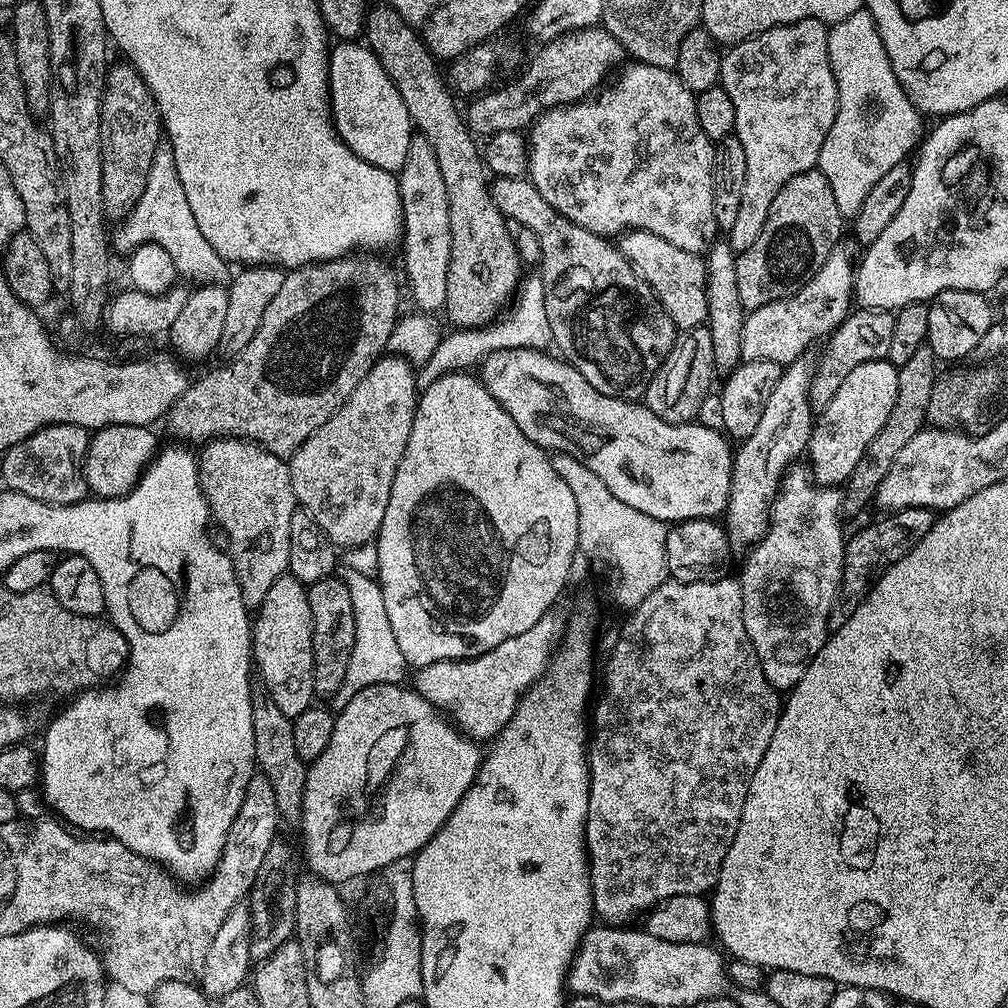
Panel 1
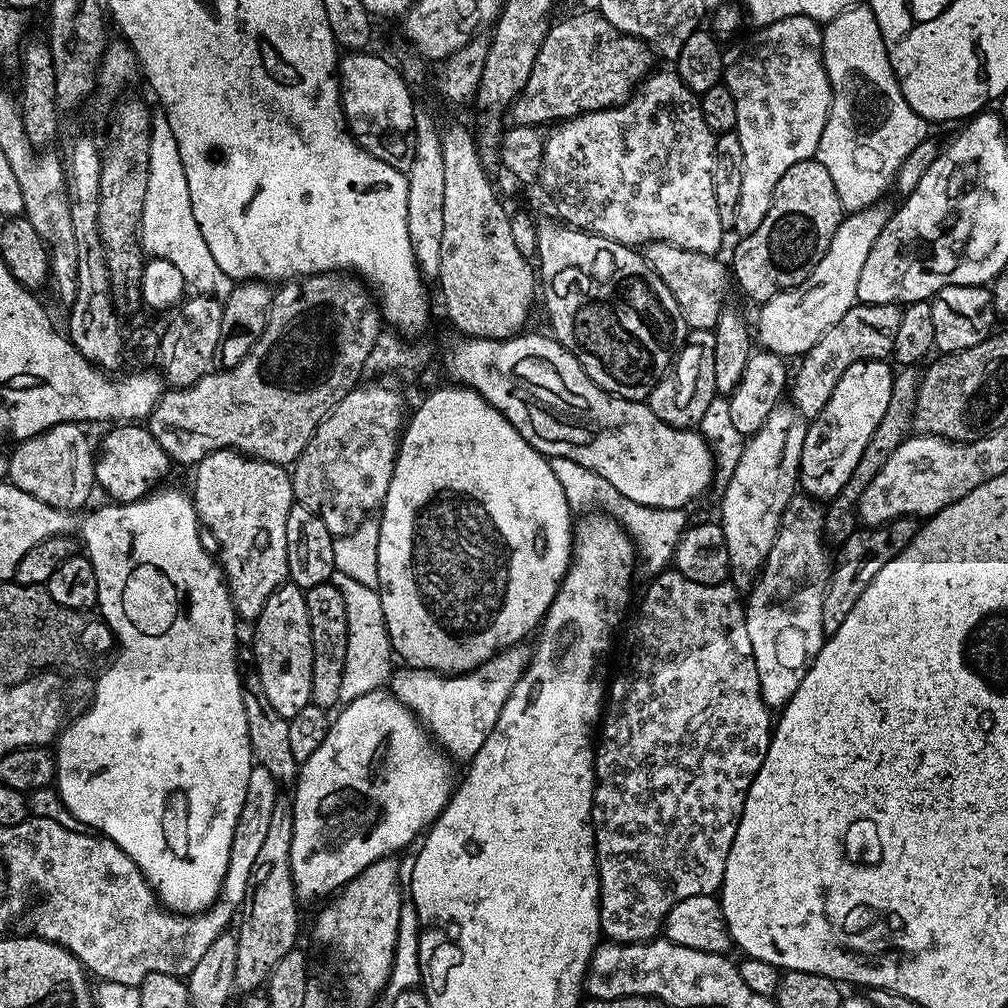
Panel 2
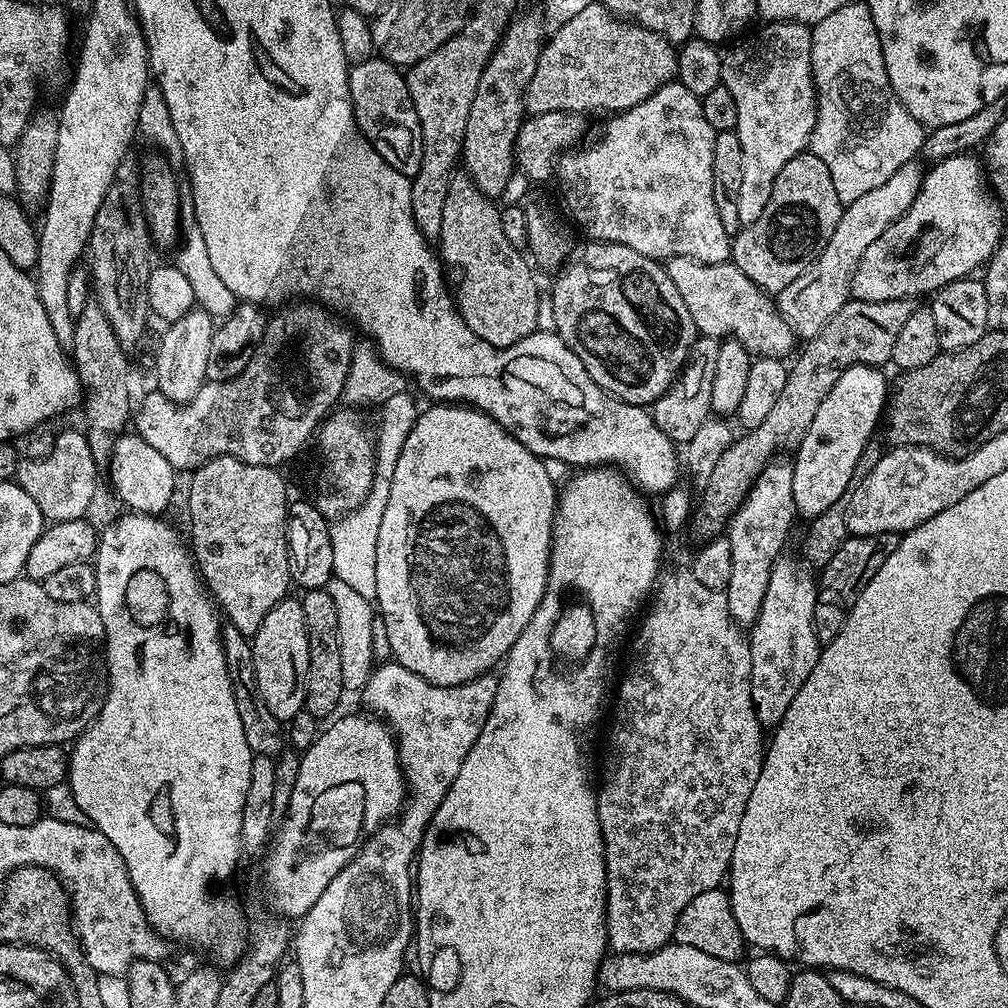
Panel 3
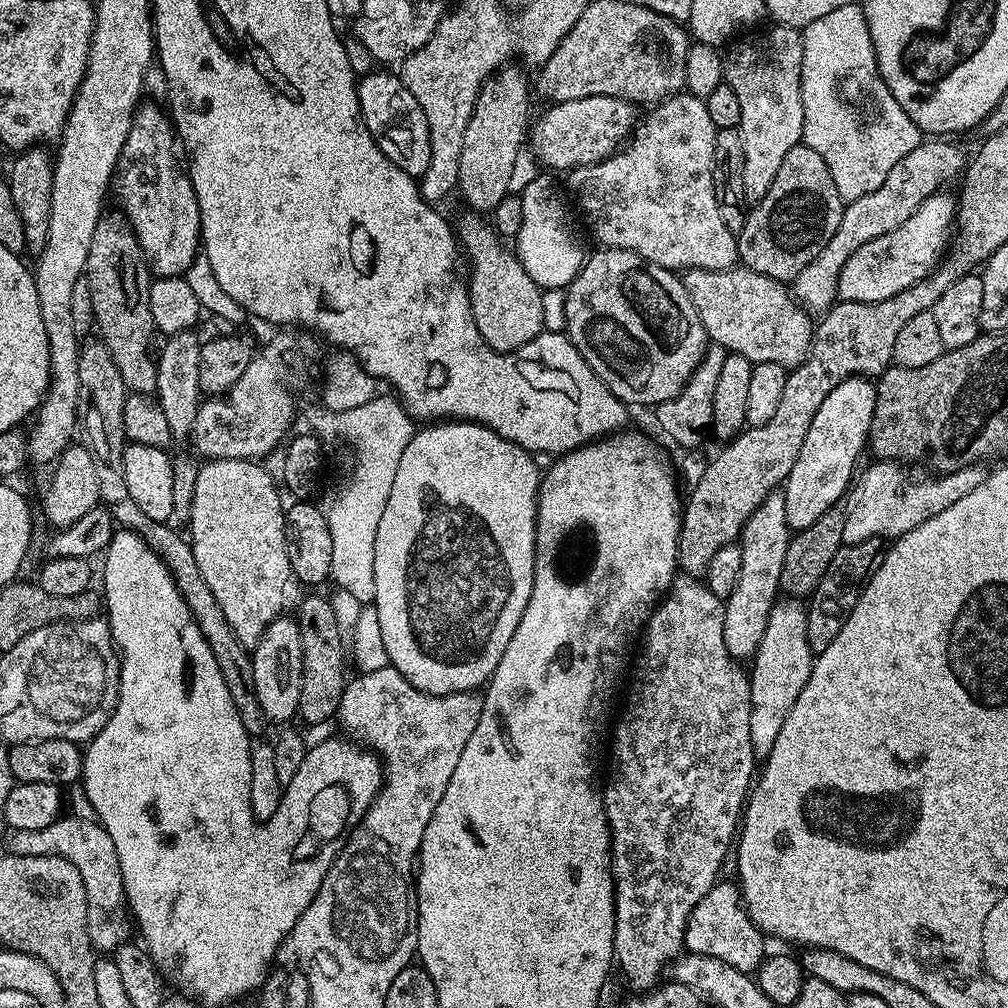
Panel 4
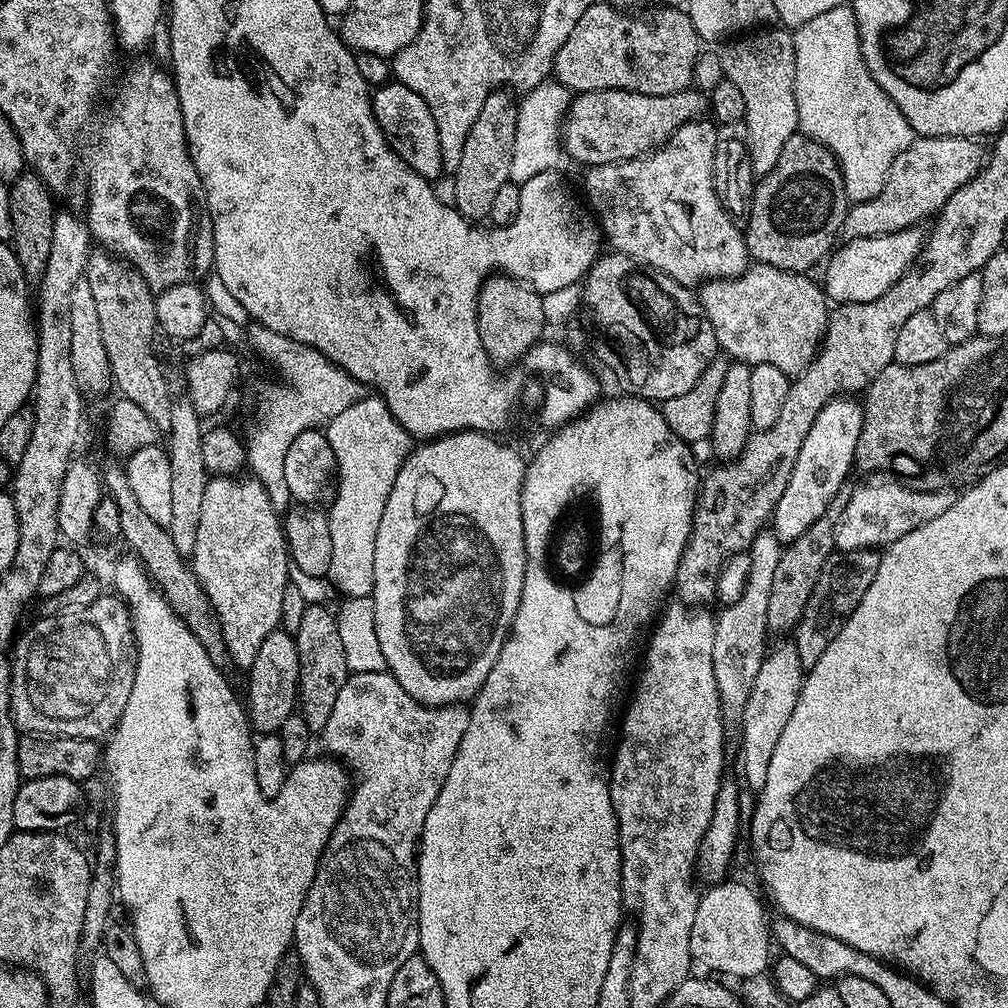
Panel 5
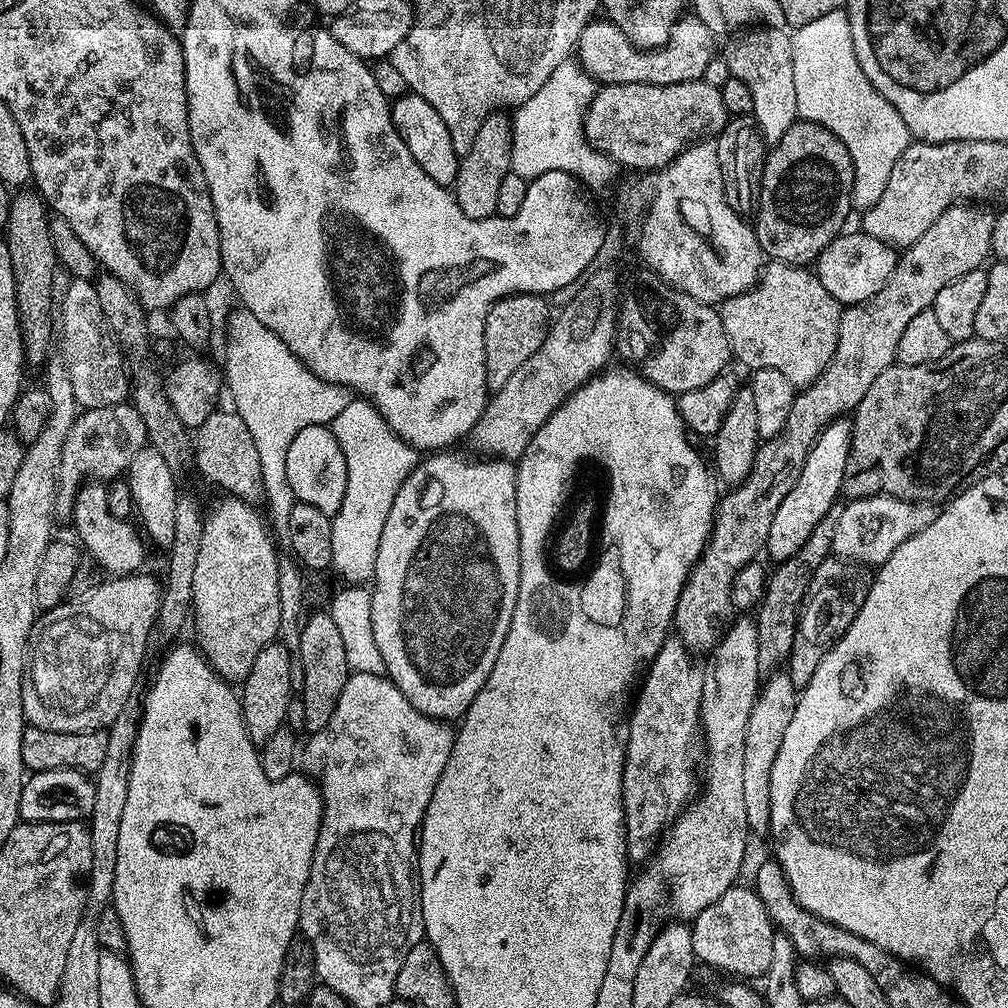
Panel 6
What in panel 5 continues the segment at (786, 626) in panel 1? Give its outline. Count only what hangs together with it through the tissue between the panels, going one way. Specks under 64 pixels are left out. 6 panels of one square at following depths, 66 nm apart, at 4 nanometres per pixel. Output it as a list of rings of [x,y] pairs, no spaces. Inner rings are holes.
[[[795,643],[769,647],[758,670],[758,678],[754,678],[750,698],[738,716],[741,720],[740,764],[745,780],[754,792],[759,792],[765,785],[774,746],[778,746],[778,738],[782,738],[782,730],[786,730],[786,722],[790,722],[794,706],[798,706],[798,694],[804,689],[805,675],[806,669],[798,658]]]

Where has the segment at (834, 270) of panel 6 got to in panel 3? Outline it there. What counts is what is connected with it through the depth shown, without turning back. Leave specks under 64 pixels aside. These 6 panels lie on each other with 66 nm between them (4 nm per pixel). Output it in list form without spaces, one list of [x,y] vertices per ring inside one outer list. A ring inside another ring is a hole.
[[[974,155],[948,156],[944,160],[935,161],[929,167],[932,169],[924,172],[924,183],[910,210],[906,210],[902,218],[895,220],[886,230],[886,234],[878,238],[878,242],[870,242],[870,246],[866,246],[866,254],[862,254],[852,275],[851,299],[886,302],[924,295],[927,297],[950,281],[971,277],[975,268],[980,270],[987,265],[1002,243],[1000,231],[1004,228],[1005,209],[990,191],[982,175],[981,161],[979,164],[972,156]]]

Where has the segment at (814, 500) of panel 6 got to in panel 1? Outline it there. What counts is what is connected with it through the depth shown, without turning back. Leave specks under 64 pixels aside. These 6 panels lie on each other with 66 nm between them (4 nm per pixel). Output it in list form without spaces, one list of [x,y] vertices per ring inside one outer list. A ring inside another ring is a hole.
[[[887,358],[862,362],[862,366],[854,366],[854,370],[846,374],[834,398],[830,398],[830,402],[819,409],[806,449],[807,459],[812,459],[810,467],[816,483],[840,486],[852,477],[854,466],[858,466],[858,458],[866,454],[870,438],[882,430],[886,414],[890,414],[890,409],[894,407],[894,398],[898,398],[899,373],[899,367]]]

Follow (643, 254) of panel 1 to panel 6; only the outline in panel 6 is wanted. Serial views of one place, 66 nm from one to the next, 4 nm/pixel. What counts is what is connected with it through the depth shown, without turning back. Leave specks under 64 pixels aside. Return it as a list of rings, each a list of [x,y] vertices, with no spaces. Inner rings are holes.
[[[780,260],[765,263],[756,287],[748,292],[738,294],[732,300],[726,300],[718,308],[722,318],[722,330],[726,330],[726,338],[732,347],[733,357],[748,367],[748,370],[765,368],[778,370],[790,378],[797,390],[803,390],[815,382],[826,370],[830,358],[834,358],[834,350],[838,346],[838,326],[842,305],[839,304],[822,286],[815,271],[799,264],[783,264]]]

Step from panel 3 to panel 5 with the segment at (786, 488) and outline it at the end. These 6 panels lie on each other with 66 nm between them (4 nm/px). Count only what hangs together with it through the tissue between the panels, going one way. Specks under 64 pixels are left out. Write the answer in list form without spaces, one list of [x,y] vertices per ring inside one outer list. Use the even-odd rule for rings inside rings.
[[[773,531],[759,532],[747,551],[750,558],[750,578],[746,578],[746,590],[742,590],[742,598],[738,598],[738,602],[733,604],[723,605],[719,609],[720,616],[718,612],[715,617],[714,678],[718,682],[720,706],[725,713],[739,714],[744,711],[750,690],[754,686],[754,678],[758,678],[758,670],[770,647],[766,613],[770,607],[770,589],[781,551],[781,542]]]

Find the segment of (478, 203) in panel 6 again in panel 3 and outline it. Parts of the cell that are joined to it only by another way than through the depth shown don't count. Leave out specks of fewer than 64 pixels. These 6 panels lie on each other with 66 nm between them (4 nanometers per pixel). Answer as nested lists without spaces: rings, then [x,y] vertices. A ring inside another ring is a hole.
[[[522,12],[513,15],[508,21],[504,35],[486,62],[482,78],[478,78],[478,90],[474,90],[470,118],[466,118],[462,168],[474,186],[478,186],[478,190],[482,190],[482,194],[489,198],[500,197],[502,190],[506,190],[506,182],[510,182],[512,173],[517,171],[516,139],[526,119],[524,96],[534,77],[540,49],[546,41],[545,21],[541,13]]]

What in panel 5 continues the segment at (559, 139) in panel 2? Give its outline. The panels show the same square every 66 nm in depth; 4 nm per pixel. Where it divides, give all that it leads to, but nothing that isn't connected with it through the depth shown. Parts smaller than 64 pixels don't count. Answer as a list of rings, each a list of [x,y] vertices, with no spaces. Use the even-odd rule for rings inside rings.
[[[701,118],[691,120],[689,124],[683,124],[675,134],[655,149],[651,154],[645,154],[639,160],[623,160],[617,164],[598,164],[587,169],[584,176],[584,192],[586,204],[594,213],[602,233],[603,239],[613,244],[615,251],[621,256],[629,256],[632,260],[637,260],[640,264],[647,264],[649,268],[657,268],[664,272],[670,278],[674,278],[679,284],[689,286],[699,286],[707,284],[710,280],[730,280],[734,276],[741,276],[750,266],[750,257],[748,247],[744,241],[744,233],[738,227],[737,221],[733,219],[730,213],[721,204],[716,197],[716,179],[712,176],[712,167],[714,166],[714,150],[716,149],[716,130],[717,125],[711,119]]]

